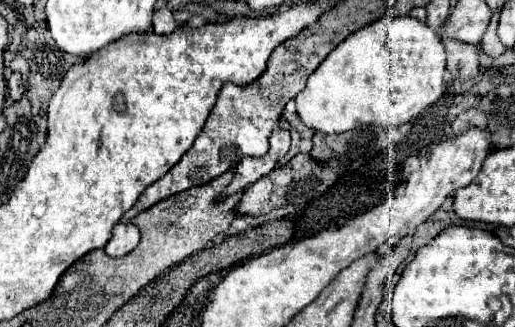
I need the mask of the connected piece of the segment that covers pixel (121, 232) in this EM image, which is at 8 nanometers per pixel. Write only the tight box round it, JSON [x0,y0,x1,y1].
[104,223,140,257]

